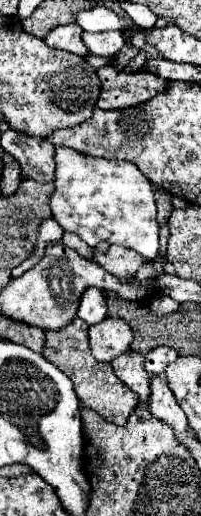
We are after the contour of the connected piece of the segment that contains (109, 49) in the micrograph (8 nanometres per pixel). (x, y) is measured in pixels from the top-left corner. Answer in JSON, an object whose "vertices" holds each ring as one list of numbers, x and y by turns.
{"vertices":[[115,30,97,32,97,34,83,32,81,38,83,38,85,46,89,48,89,52,93,52,95,56,113,56,125,44,123,34,121,32,115,32]]}

